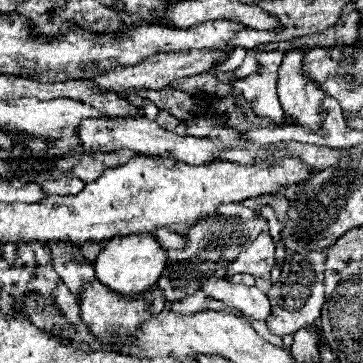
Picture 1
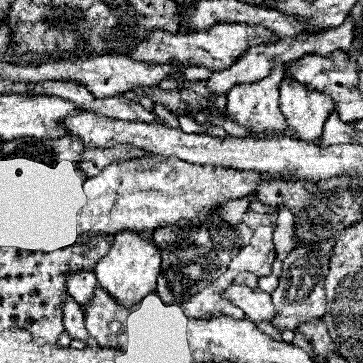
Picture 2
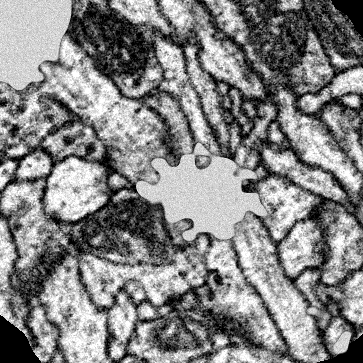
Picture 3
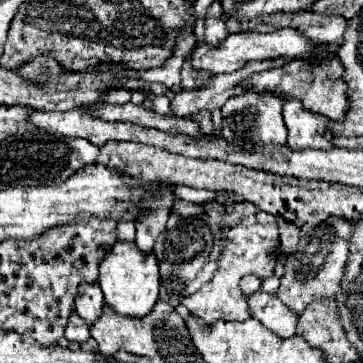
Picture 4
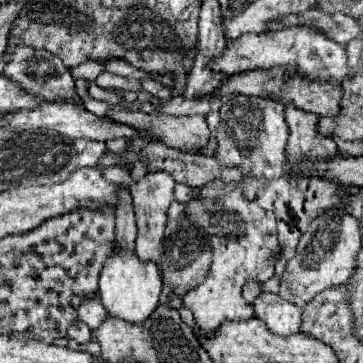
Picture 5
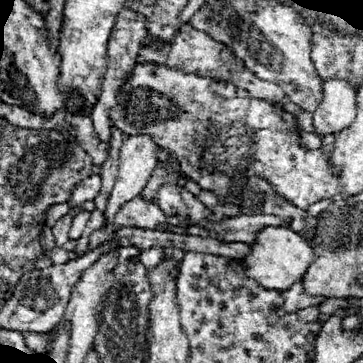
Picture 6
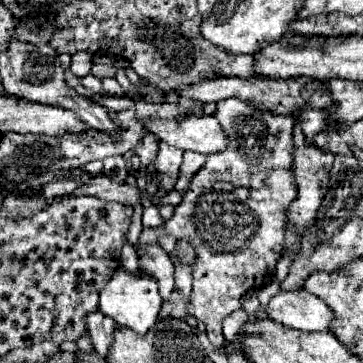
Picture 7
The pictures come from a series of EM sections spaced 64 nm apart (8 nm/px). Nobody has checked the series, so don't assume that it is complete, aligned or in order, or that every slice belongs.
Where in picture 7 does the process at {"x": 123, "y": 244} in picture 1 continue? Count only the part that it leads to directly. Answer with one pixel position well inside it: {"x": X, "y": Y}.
{"x": 132, "y": 302}

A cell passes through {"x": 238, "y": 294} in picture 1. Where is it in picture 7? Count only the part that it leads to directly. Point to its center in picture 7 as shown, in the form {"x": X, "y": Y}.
{"x": 300, "y": 310}

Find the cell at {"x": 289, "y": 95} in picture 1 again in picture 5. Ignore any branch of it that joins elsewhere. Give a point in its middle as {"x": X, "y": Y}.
{"x": 305, "y": 144}

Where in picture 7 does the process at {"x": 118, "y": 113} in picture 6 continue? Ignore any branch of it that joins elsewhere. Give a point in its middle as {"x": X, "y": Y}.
{"x": 234, "y": 212}

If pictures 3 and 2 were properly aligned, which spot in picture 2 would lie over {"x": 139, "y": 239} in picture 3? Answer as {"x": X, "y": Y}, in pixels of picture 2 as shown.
{"x": 206, "y": 249}

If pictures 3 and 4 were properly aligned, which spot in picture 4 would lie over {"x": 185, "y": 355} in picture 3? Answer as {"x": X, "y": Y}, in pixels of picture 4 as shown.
{"x": 328, "y": 275}

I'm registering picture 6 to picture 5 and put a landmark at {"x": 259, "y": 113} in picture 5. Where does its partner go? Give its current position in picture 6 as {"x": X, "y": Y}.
{"x": 133, "y": 90}

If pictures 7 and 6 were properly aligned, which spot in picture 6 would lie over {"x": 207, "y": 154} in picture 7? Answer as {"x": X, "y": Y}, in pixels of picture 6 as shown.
{"x": 161, "y": 150}

